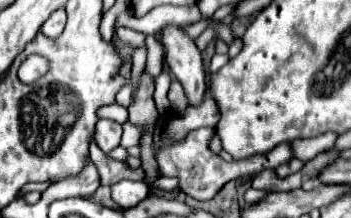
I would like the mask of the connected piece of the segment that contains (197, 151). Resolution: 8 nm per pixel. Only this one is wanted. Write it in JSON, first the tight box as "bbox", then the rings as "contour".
{"bbox":[157,128,293,200],"contour":[[[199,128],[199,130],[189,132],[183,142],[167,146],[161,152],[157,152],[159,172],[163,172],[163,176],[179,178],[179,190],[193,196],[195,200],[211,200],[227,182],[239,180],[239,178],[245,178],[245,176],[255,176],[265,168],[273,170],[293,156],[289,144],[279,144],[277,148],[273,148],[273,152],[265,152],[263,156],[253,156],[253,160],[225,162],[219,154],[215,154],[209,148],[209,142],[211,142],[213,136],[215,136],[213,128]]]}

